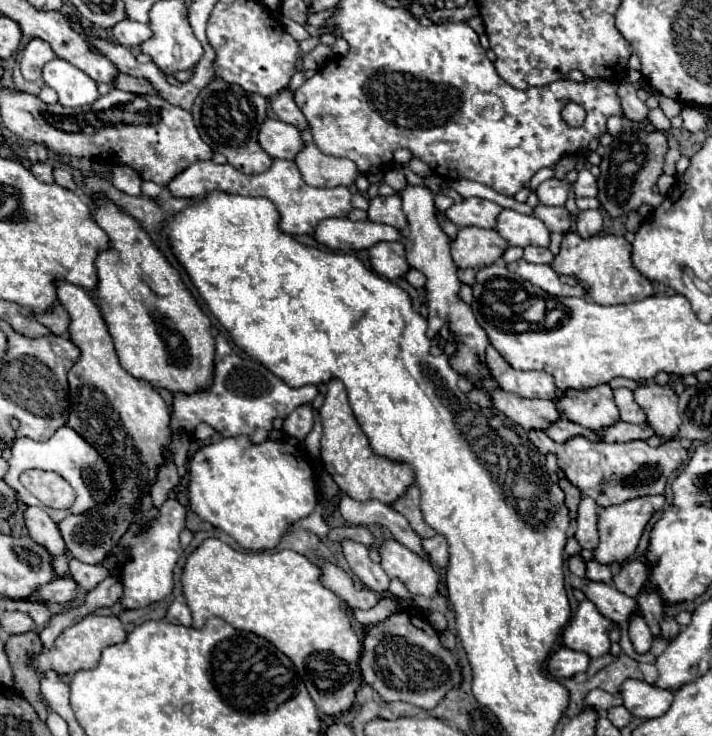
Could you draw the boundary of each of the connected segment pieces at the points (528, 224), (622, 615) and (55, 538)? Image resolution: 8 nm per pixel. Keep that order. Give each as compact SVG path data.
M504 208L500 212L496 230L510 246L520 246L520 248L530 246L530 244L548 246L548 242L550 242L550 232L546 230L542 220L520 214L510 208Z
M588 580L588 582L584 582L582 592L598 608L598 612L602 616L606 616L608 620L612 620L616 624L628 622L632 612L638 610L636 600L626 594L620 594L612 584Z
M26 506L24 522L32 540L36 540L38 544L44 544L44 548L48 548L52 556L56 556L56 576L64 574L68 570L68 560L64 556L66 546L58 532L56 522L40 506Z

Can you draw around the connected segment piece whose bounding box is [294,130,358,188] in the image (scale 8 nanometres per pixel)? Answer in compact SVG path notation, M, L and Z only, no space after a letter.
M308 130L302 134L302 142L304 146L294 156L294 162L306 184L316 188L332 188L332 186L350 186L354 182L358 172L352 160L322 154Z

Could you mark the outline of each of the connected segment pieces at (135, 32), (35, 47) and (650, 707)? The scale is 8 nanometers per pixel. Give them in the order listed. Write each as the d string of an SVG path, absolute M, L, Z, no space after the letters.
M122 20L112 26L112 34L122 46L136 46L136 44L142 44L144 40L148 40L148 36L152 36L152 30L148 28L148 24Z
M32 38L24 52L22 52L22 60L20 60L20 68L22 68L22 76L26 80L38 82L42 76L42 66L46 62L50 62L52 58L56 58L56 54L52 52L50 44L40 40L40 38Z
M626 680L622 684L620 696L624 700L624 708L634 718L642 720L662 716L672 704L672 692L654 688L652 684L646 684L642 680Z

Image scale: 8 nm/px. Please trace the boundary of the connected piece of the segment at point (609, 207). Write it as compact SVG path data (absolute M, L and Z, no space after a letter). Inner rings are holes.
M632 130L618 134L606 148L606 156L600 164L600 178L598 178L598 202L600 208L606 210L610 218L626 216L634 210L638 210L642 204L650 204L652 208L658 208L664 200L662 194L654 194L652 186L656 184L658 176L662 174L664 154L668 150L666 134L662 132L646 132L646 130Z

